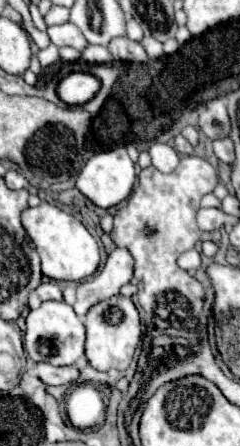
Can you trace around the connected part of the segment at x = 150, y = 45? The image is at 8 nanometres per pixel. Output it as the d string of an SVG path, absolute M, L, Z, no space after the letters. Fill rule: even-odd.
M145 37L143 39L143 47L145 47L145 51L147 51L147 55L149 55L151 61L155 61L155 59L159 59L159 57L165 55L163 53L163 45L157 39L153 39L153 37Z

